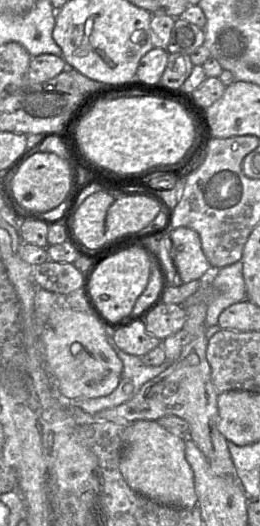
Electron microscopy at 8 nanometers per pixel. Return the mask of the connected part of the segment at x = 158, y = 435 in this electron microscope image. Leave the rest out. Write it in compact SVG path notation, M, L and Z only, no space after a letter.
M139 420L129 424L123 433L119 465L128 486L162 505L181 509L197 507L194 475L185 458L185 439L169 432L157 421Z

